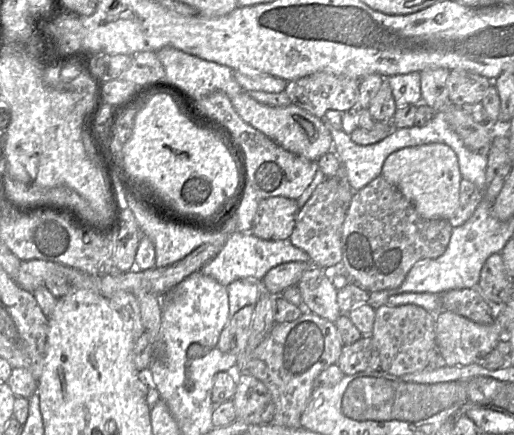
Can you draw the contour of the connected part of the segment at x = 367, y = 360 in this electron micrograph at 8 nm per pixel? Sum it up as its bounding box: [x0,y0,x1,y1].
[337,336,380,375]

